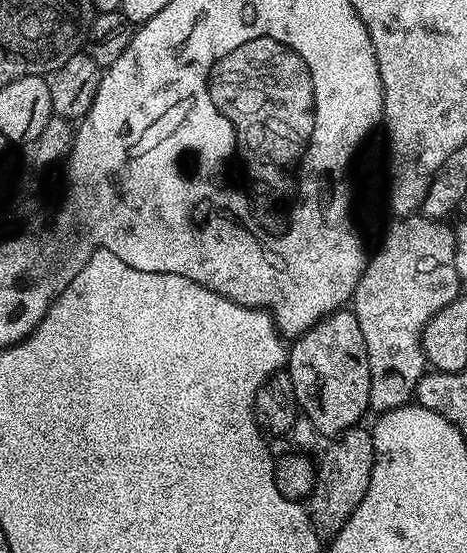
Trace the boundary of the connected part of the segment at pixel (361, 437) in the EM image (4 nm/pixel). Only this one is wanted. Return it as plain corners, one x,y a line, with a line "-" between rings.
362,425
346,429
345,432
333,438
315,470
314,485
307,499
307,513
319,532
335,533
351,517
352,511
359,505
360,500
371,482
372,467
374,466
373,434

